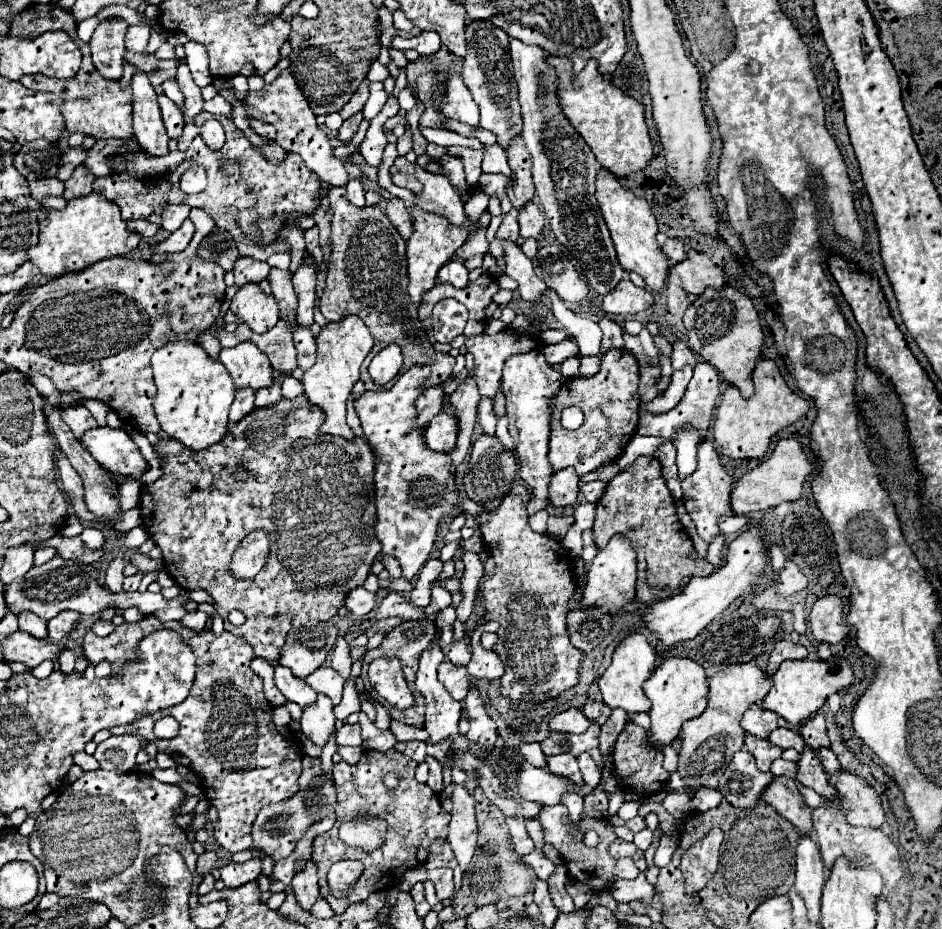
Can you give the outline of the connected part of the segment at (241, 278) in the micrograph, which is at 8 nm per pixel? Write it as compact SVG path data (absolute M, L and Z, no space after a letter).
M239 256L237 262L235 262L235 284L241 286L241 284L247 284L247 282L261 282L269 276L269 270L271 266L267 262L259 262L251 256Z

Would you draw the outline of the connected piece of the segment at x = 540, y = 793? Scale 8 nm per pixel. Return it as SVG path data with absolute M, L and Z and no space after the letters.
M529 762L521 766L517 784L519 784L519 794L525 800L533 800L541 804L559 804L567 792L577 790L575 782L563 776L555 776L545 768L535 768Z

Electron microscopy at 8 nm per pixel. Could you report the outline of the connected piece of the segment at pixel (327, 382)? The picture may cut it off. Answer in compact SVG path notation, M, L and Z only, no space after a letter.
M347 314L339 322L327 322L327 326L321 328L321 332L315 340L317 340L315 366L305 370L305 374L301 378L305 396L307 396L309 404L323 408L323 412L327 414L325 424L321 426L321 432L343 436L343 438L351 440L355 434L351 432L351 428L345 422L345 402L353 390L353 384L359 380L359 368L361 368L365 356L373 348L373 336L359 316Z

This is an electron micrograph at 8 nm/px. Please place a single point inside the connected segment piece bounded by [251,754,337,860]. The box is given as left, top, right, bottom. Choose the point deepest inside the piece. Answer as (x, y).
(278, 827)

